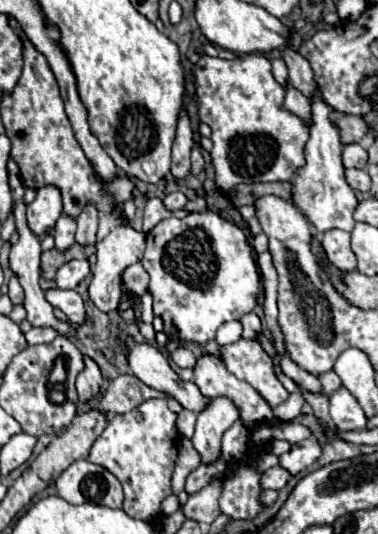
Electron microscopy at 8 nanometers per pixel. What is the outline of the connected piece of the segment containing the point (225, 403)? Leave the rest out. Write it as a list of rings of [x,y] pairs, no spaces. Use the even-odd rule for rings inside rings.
[[[228,397],[210,399],[208,407],[198,415],[192,445],[198,451],[202,465],[212,465],[220,459],[222,435],[236,419],[240,419],[238,409],[234,409],[234,403]]]

